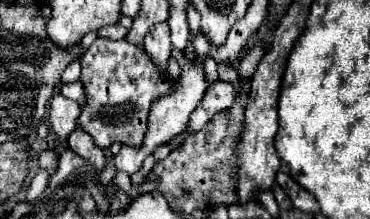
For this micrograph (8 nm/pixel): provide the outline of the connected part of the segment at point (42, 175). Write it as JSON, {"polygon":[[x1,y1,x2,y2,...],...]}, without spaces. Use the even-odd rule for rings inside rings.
{"polygon":[[40,170,31,181,27,190,27,200,32,201,38,198,48,186,51,175,46,170]]}

